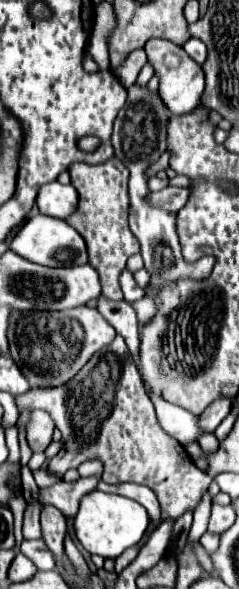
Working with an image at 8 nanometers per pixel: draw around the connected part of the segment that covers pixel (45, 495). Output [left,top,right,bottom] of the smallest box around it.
[39,477,99,519]

